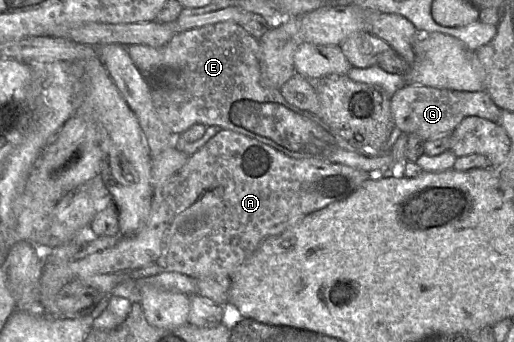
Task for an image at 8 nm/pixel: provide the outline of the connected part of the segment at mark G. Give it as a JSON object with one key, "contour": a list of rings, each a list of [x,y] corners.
{"contour":[[[407,84],[401,89],[397,90],[394,95],[391,97],[391,113],[395,123],[395,126],[399,128],[403,133],[407,134],[416,134],[421,137],[424,141],[436,139],[440,137],[444,137],[450,135],[453,130],[457,127],[457,125],[466,117],[468,116],[476,116],[476,115],[465,115],[465,110],[463,110],[463,100],[457,98],[457,94],[467,94],[467,91],[457,91],[457,90],[450,90],[444,88],[435,88],[426,85],[417,85],[417,84]]]}

